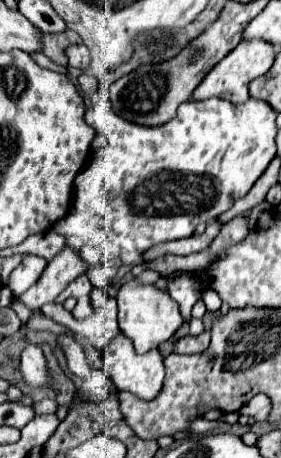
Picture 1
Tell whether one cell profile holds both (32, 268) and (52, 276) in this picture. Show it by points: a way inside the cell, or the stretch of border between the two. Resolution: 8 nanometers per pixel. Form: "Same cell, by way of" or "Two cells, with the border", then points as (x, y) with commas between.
Two cells, with the border (20, 296), (39, 280), (43, 271), (47, 268), (48, 260)

